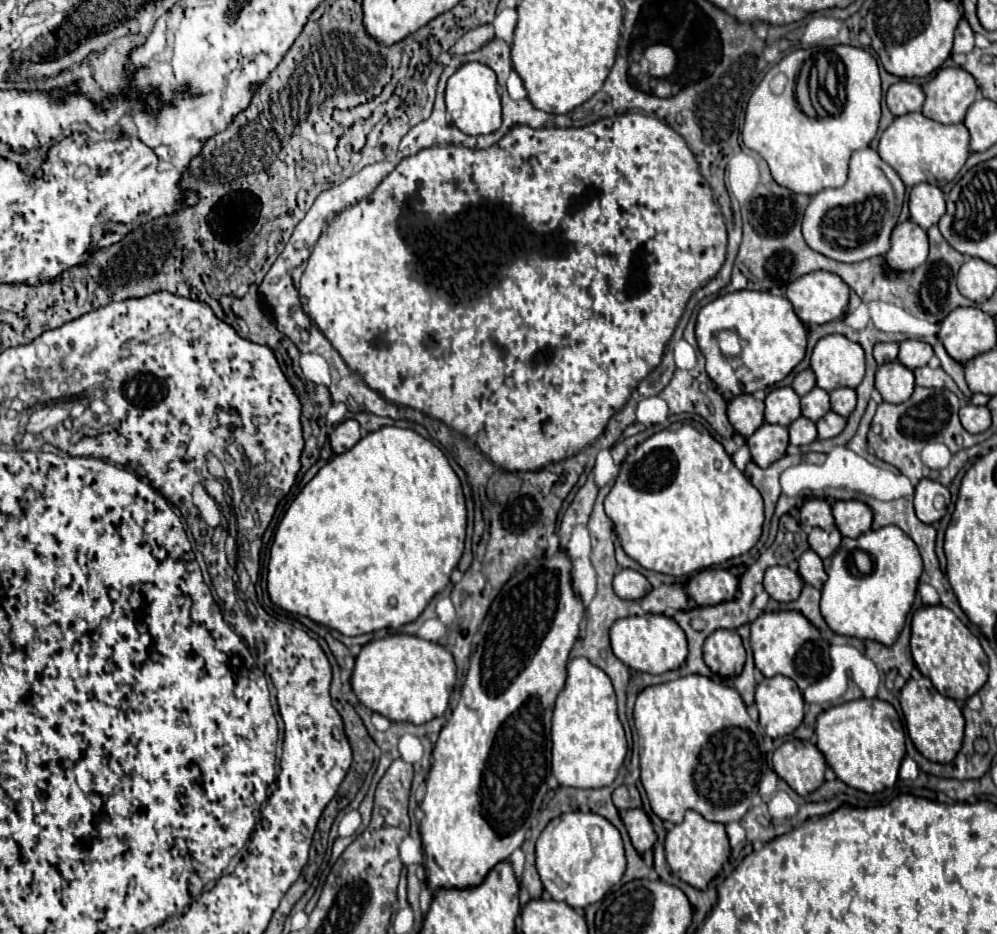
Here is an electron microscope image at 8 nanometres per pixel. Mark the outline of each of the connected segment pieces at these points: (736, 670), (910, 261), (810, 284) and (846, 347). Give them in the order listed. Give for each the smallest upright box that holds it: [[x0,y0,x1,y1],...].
[[703,629,745,677],[885,221,927,273],[785,271,849,325],[811,333,865,391]]

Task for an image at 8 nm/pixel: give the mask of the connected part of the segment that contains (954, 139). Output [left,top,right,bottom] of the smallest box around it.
[879,113,969,187]

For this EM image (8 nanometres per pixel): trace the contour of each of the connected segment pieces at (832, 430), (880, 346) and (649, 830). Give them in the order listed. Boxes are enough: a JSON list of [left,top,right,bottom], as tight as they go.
[[817,411,847,439],[873,343,899,365],[623,809,657,855]]

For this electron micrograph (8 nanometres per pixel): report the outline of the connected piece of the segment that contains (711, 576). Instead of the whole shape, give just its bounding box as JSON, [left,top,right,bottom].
[687,569,737,605]

